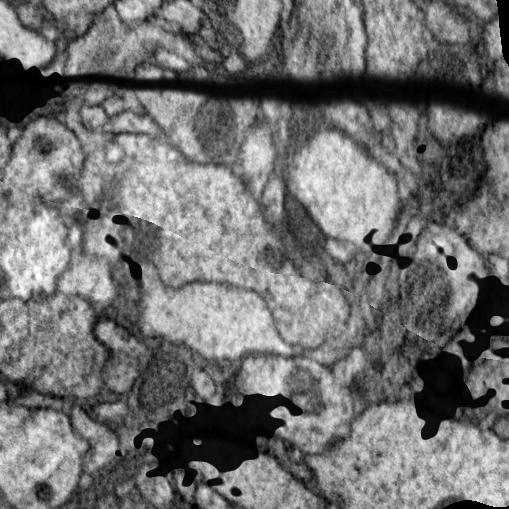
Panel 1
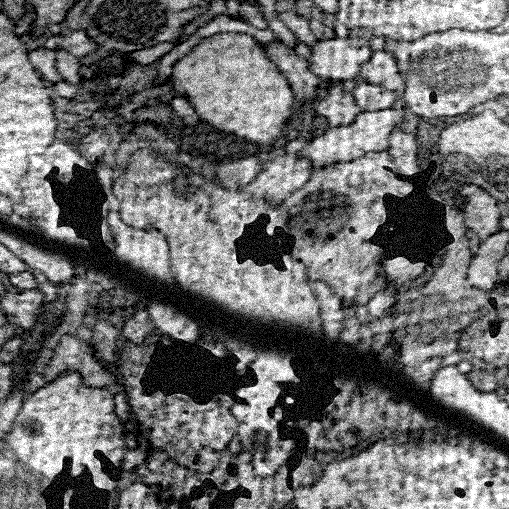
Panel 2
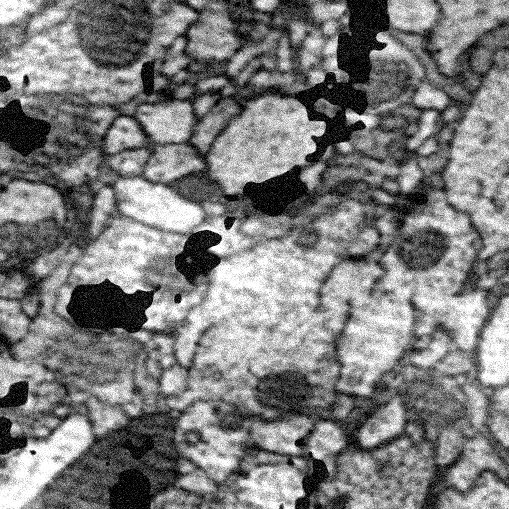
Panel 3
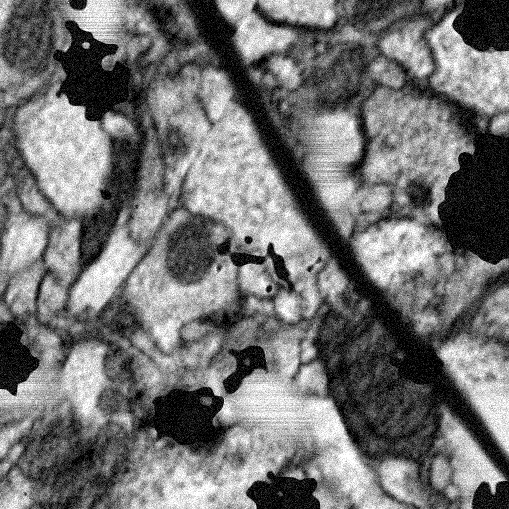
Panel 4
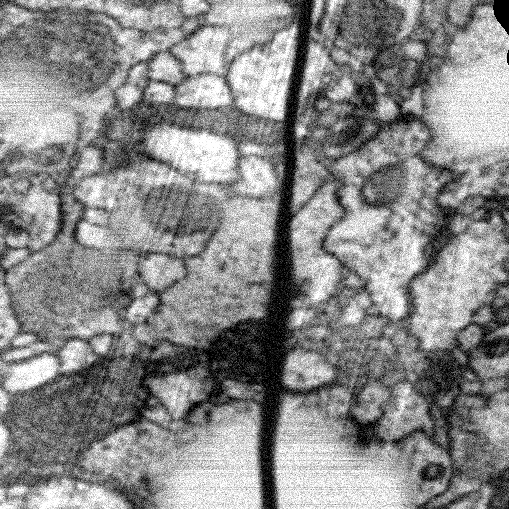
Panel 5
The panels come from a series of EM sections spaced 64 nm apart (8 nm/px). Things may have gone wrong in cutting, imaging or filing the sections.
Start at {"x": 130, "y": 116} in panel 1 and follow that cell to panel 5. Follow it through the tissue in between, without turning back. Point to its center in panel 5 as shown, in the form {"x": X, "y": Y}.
{"x": 158, "y": 272}

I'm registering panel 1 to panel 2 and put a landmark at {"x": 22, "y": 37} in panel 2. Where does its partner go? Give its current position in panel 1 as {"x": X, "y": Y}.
{"x": 477, "y": 423}

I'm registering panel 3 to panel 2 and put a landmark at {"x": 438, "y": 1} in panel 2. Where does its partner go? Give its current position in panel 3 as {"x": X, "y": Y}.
{"x": 62, "y": 68}

